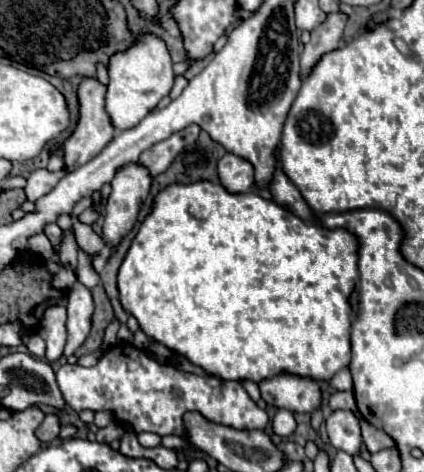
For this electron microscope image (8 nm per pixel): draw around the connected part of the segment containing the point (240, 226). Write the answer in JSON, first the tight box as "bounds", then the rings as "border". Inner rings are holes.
{"bounds":[118,180,358,382],"border":[[[200,180],[194,184],[170,184],[166,186],[156,198],[152,212],[144,218],[144,222],[138,228],[138,234],[134,236],[124,262],[118,270],[118,292],[120,292],[120,304],[122,308],[132,314],[140,330],[156,340],[158,344],[164,344],[168,350],[184,356],[192,364],[200,366],[210,376],[222,378],[222,380],[252,380],[262,382],[266,378],[278,376],[278,374],[296,374],[306,376],[312,380],[330,380],[340,368],[350,364],[350,324],[352,324],[352,308],[348,304],[350,292],[356,288],[358,282],[358,242],[356,238],[346,230],[330,230],[326,226],[308,224],[294,216],[290,210],[282,208],[280,204],[266,200],[264,196],[256,192],[244,192],[244,194],[230,194],[220,184]]]}

